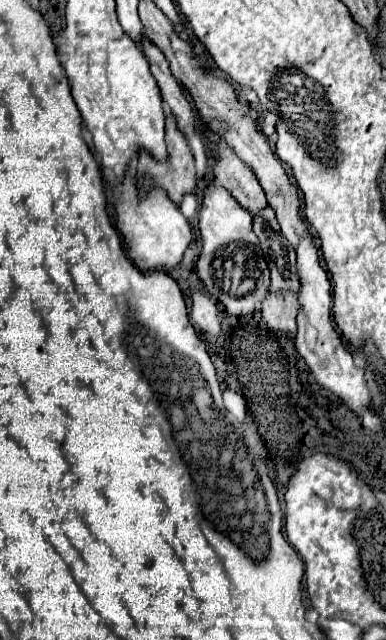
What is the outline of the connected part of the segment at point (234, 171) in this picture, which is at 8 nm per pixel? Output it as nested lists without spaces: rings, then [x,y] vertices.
[[[219,145],[215,151],[215,179],[225,187],[245,209],[251,213],[261,213],[267,203],[263,187],[257,183],[253,171],[233,153],[231,147]]]

